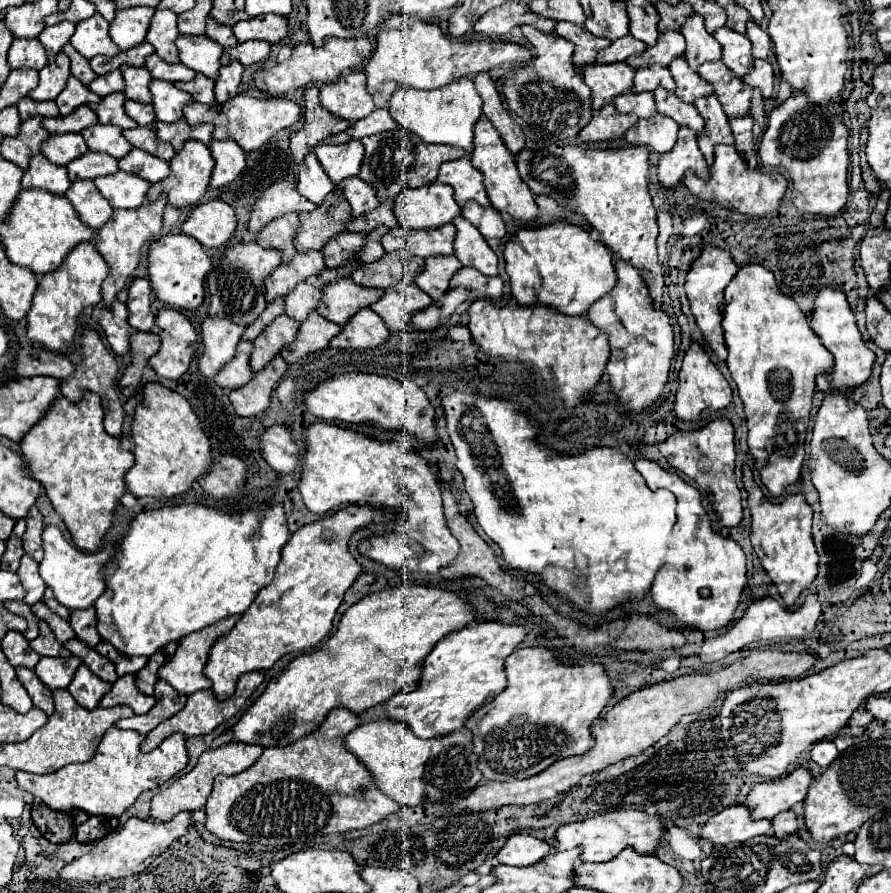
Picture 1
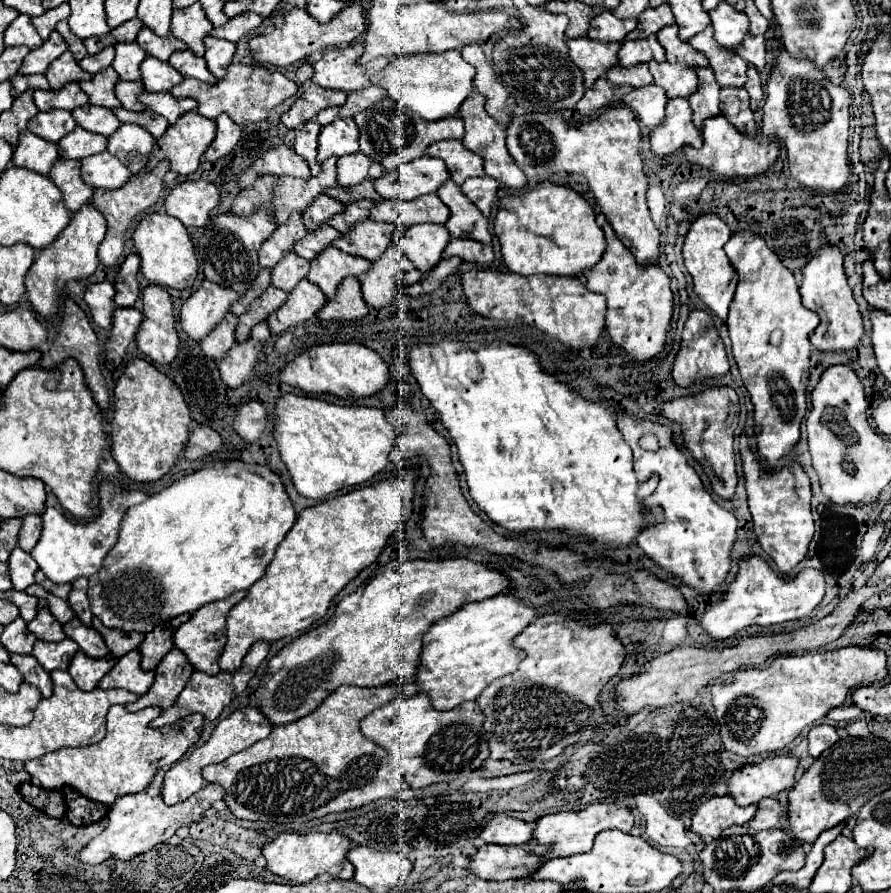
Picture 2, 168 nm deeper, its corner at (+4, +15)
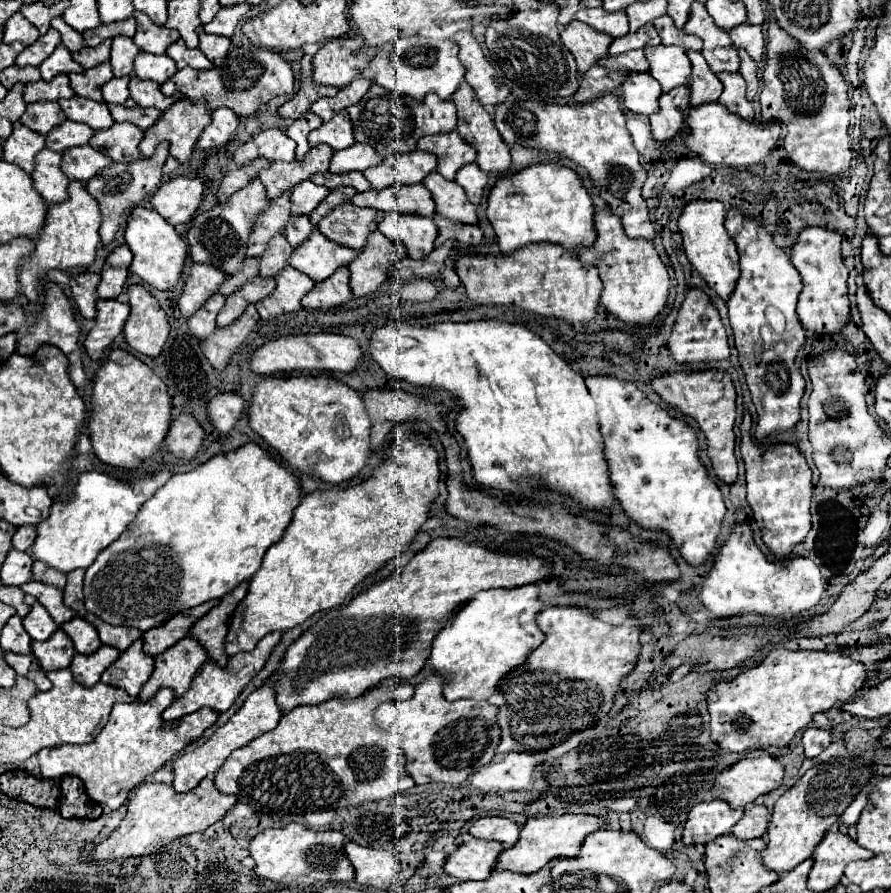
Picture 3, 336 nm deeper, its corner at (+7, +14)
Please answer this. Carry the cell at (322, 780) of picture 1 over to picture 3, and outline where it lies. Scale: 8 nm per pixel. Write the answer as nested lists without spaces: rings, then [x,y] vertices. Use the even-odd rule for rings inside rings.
[[[384,679],[378,687],[368,689],[356,699],[330,699],[320,705],[294,707],[282,715],[276,729],[256,737],[246,747],[236,749],[216,773],[216,789],[220,793],[236,795],[240,803],[250,805],[258,813],[268,815],[300,815],[304,811],[324,811],[348,805],[360,805],[364,801],[386,799],[412,789],[416,783],[406,771],[406,755],[388,731],[380,729],[374,721],[374,709],[384,701],[410,699],[414,685],[400,679]]]

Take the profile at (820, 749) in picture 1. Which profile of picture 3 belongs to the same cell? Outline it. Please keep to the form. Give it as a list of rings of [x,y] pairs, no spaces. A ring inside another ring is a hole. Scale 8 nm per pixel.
[[[810,727],[804,731],[802,735],[802,745],[804,745],[804,755],[808,759],[814,759],[818,757],[828,745],[832,743],[832,735],[824,729],[816,729],[816,727]]]

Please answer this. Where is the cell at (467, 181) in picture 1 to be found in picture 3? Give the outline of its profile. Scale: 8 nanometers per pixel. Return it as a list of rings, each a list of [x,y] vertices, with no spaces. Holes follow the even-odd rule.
[[[458,131],[442,133],[442,135],[428,135],[418,141],[418,149],[430,151],[438,157],[436,171],[444,175],[446,179],[454,179],[456,171],[466,165],[476,161],[476,149],[466,143]]]

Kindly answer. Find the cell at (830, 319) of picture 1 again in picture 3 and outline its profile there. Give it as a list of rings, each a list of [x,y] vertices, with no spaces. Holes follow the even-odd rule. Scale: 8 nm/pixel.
[[[804,227],[792,245],[792,263],[800,271],[804,289],[798,299],[798,317],[802,327],[812,333],[838,333],[850,319],[846,279],[848,269],[840,255],[842,235],[824,227]]]

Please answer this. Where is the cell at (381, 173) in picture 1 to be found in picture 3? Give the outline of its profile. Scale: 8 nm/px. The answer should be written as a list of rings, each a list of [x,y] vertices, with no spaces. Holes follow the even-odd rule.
[[[372,83],[360,103],[348,107],[348,113],[354,127],[354,139],[358,143],[370,143],[382,157],[414,151],[420,137],[456,129],[456,107],[452,101],[438,99],[434,93],[426,95],[422,101],[414,101],[412,97],[392,95],[376,83]]]

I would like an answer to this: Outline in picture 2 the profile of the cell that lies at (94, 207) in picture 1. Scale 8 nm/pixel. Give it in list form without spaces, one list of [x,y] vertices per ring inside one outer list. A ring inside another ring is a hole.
[[[57,160],[53,170],[49,172],[49,178],[55,182],[55,186],[63,192],[65,206],[71,212],[79,212],[85,204],[89,204],[95,188],[85,184],[81,180],[81,164],[79,160]]]

